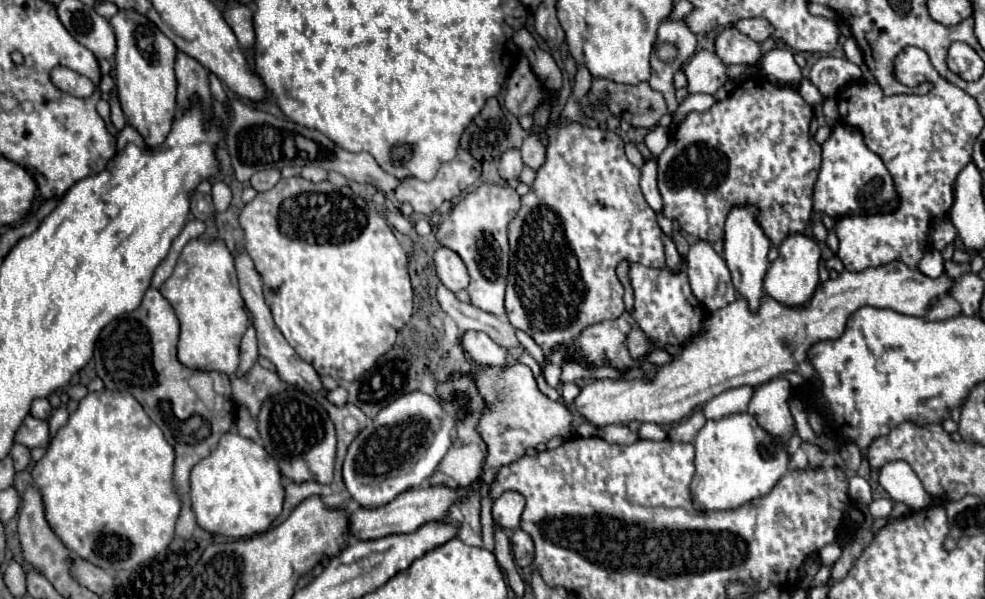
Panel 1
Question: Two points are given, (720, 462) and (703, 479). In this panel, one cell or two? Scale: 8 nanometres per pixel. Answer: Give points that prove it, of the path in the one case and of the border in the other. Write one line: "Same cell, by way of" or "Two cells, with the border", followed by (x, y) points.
Same cell, by way of (725, 478), (708, 481)

